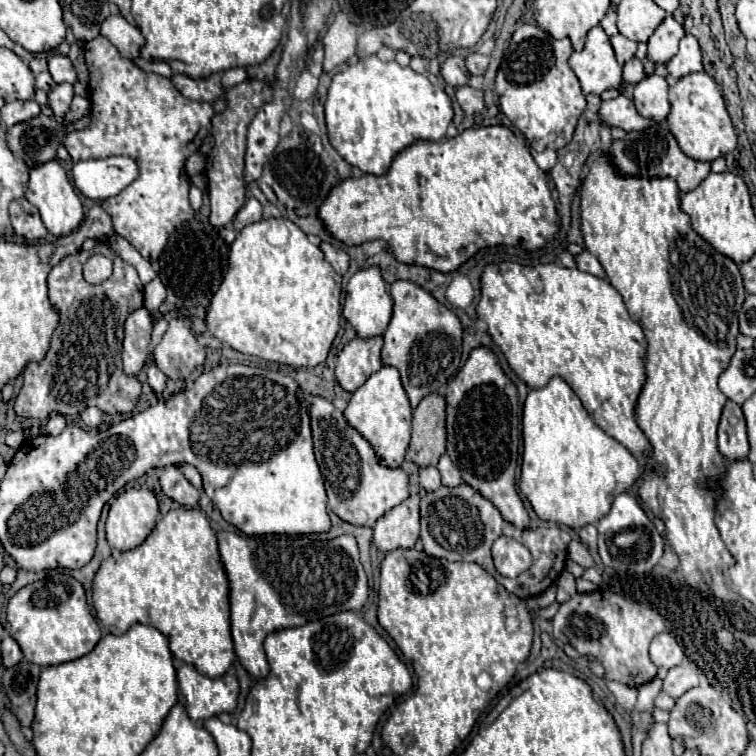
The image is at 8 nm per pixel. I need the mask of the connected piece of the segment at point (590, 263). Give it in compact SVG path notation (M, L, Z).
M582 251L582 253L576 257L576 265L578 265L578 269L584 271L584 273L590 273L590 275L600 277L600 279L606 277L606 273L604 273L602 265L598 263L598 259L596 259L594 255L590 255L588 251Z

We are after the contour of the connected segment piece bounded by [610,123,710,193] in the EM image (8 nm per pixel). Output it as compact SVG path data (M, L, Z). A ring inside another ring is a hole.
M658 123L654 127L646 127L642 131L630 131L624 139L618 139L610 145L610 153L614 155L614 165L622 175L642 175L642 177L674 177L680 193L692 191L702 183L702 179L710 173L708 161L696 161L682 153L674 135L670 133L666 123Z

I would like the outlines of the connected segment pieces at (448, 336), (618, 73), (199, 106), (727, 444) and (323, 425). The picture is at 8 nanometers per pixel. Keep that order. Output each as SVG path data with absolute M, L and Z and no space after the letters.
M396 281L390 287L394 299L394 313L384 333L382 363L400 371L402 385L408 393L412 409L422 397L436 393L460 367L462 355L462 325L460 319L430 293L410 281Z
M600 25L588 31L584 49L570 55L570 69L576 73L584 95L600 95L622 81L622 67L614 57L610 37Z
M106 37L86 43L84 53L90 71L92 127L68 135L64 147L72 161L112 155L128 155L138 161L138 179L120 195L102 201L102 207L112 217L116 235L134 245L142 257L158 259L176 225L194 217L194 209L188 201L190 179L184 175L184 161L192 151L196 153L200 149L200 139L206 137L210 129L214 109L206 101L190 101L184 97L170 79L138 69L130 59L124 59Z
M726 401L718 425L718 449L728 459L746 459L750 451L748 433L746 433L746 421L742 415L740 405L734 401Z
M312 395L308 415L316 461L328 491L328 509L332 509L340 519L352 525L372 527L386 511L408 497L408 475L402 469L382 465L374 447L346 421L344 413L336 409L332 401Z

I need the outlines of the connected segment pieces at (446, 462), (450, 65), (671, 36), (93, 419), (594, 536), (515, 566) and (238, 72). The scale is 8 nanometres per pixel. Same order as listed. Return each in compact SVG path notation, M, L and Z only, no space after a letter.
M442 455L436 467L438 467L440 475L442 475L442 485L446 485L446 487L458 487L462 483L460 471L454 467L454 463L450 461L448 455Z
M448 57L446 63L440 67L440 73L444 77L444 81L452 87L462 87L462 85L468 85L468 69L466 69L466 63L462 57Z
M666 15L658 25L654 35L648 39L648 57L652 63L668 63L676 51L678 43L684 37L684 27L672 17Z
M86 407L82 413L80 413L84 425L96 429L100 423L102 423L102 411L98 407Z
M586 525L586 527L582 527L582 529L578 531L578 535L580 535L580 541L582 541L586 547L590 547L590 549L596 547L596 541L598 541L598 529L596 529L596 525Z
M502 537L494 541L492 557L494 557L496 571L504 577L518 577L532 563L530 551L522 543L510 537Z
M242 67L228 69L228 71L222 73L222 89L226 91L226 89L230 89L230 87L242 83L244 79L246 79L246 69L242 69Z

